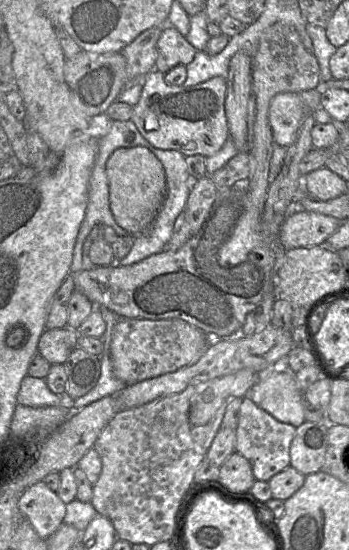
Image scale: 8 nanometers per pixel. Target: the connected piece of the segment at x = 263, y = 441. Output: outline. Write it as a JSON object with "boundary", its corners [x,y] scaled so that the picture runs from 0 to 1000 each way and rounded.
{"boundary":[[[699,720],[676,776],[673,822],[713,838],[731,873],[768,876],[788,862],[828,847],[828,818],[845,784],[848,776],[797,765],[739,740],[713,722]]]}

